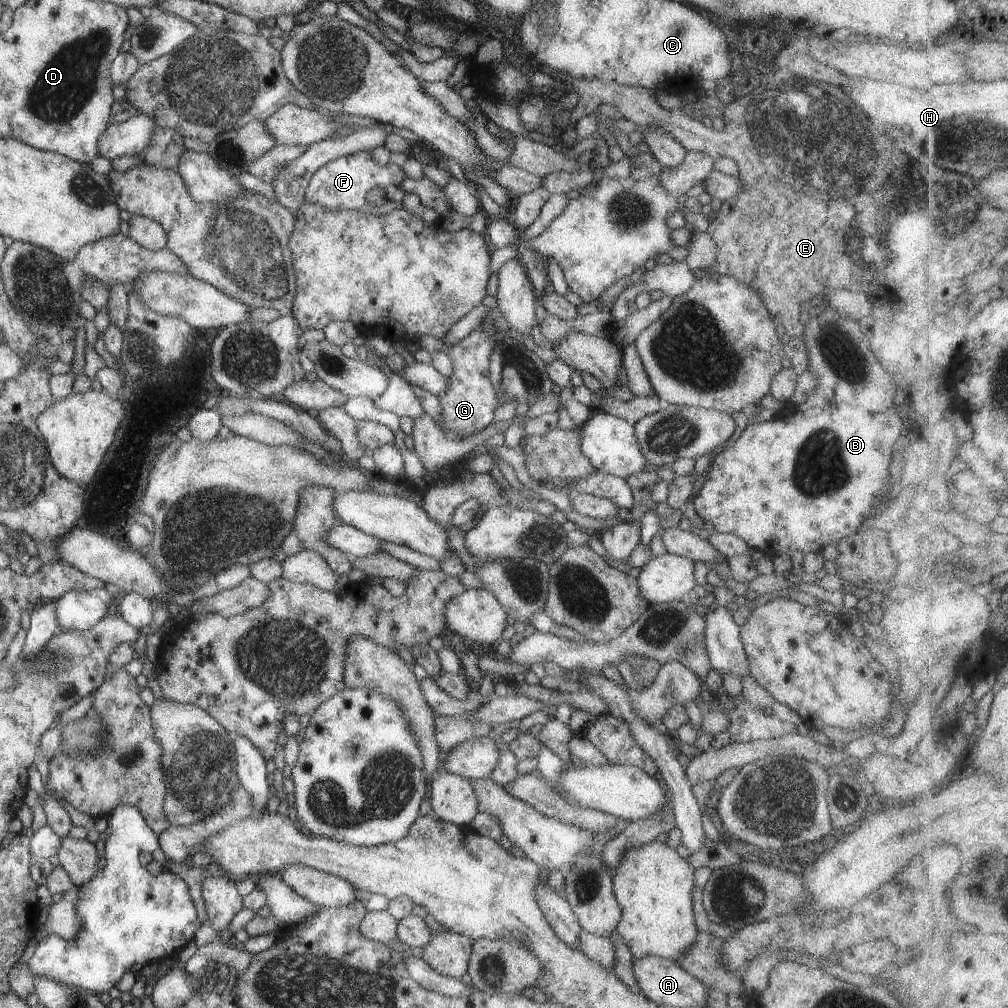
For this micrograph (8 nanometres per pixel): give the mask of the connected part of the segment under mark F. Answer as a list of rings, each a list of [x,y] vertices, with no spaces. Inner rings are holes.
[[[359,151],[334,158],[320,166],[307,183],[303,201],[324,206],[326,209],[360,210],[363,214],[375,216],[401,208],[401,198],[409,192],[419,197],[421,207],[433,208],[433,200],[443,198],[442,188],[425,176],[419,179],[408,178],[399,165],[389,162],[386,166],[379,166],[370,155],[368,151]],[[373,187],[381,188],[386,196],[386,201],[380,207],[371,206],[365,201],[365,193]]]

